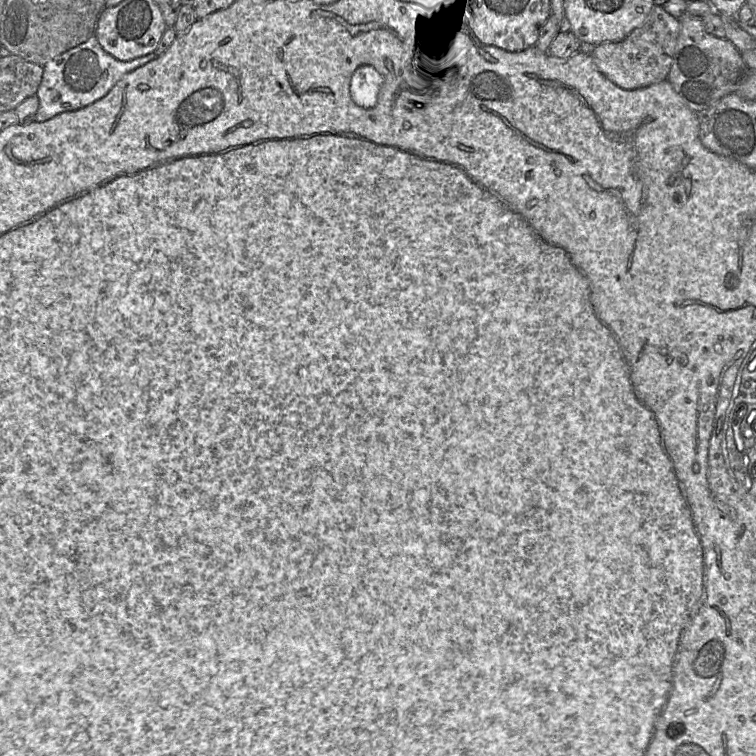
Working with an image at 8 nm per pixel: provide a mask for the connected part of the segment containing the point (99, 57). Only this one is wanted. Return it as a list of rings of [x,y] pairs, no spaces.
[[[95,36],[86,42],[56,56],[43,66],[42,81],[36,92],[39,108],[35,121],[44,122],[54,116],[84,108],[104,97],[127,73],[156,59],[154,52],[129,61],[120,61],[109,55]]]

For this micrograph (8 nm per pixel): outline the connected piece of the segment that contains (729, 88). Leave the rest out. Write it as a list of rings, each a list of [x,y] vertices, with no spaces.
[[[688,13],[680,18],[680,32],[674,53],[673,64],[668,74],[667,80],[673,89],[692,111],[701,112],[726,95],[735,93],[738,89],[746,71],[748,70],[743,61],[741,52],[727,38],[718,38],[708,33],[702,19],[698,19]]]

